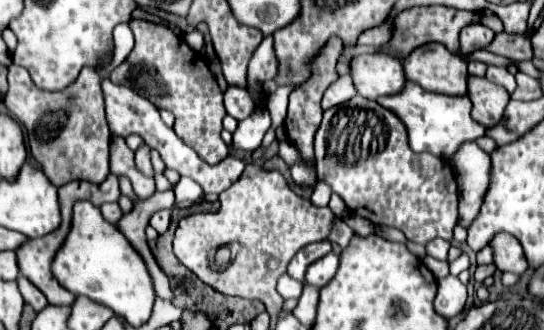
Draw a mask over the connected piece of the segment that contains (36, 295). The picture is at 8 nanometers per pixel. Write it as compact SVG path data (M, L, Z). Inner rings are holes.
M21 274L17 276L17 284L19 284L19 292L21 292L23 300L25 300L27 304L31 304L35 312L39 312L39 310L43 310L43 306L47 306L47 298L37 290L37 286L33 286L33 284L31 284L27 278L23 278Z

